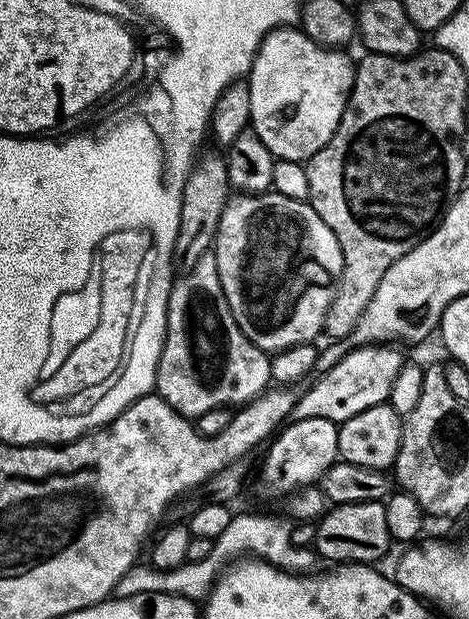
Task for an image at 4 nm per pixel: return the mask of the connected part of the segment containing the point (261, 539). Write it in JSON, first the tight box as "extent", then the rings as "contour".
{"extent":[115,512,319,602],"contour":[[[245,512],[242,516],[234,515],[227,530],[223,530],[221,537],[214,540],[213,549],[211,554],[207,554],[207,558],[203,558],[199,562],[186,562],[171,570],[154,568],[148,563],[145,565],[144,562],[138,562],[127,570],[127,574],[123,574],[123,578],[119,578],[115,589],[116,595],[118,597],[138,596],[139,594],[158,592],[201,602],[212,592],[213,585],[217,583],[226,565],[234,558],[241,558],[246,554],[253,558],[263,559],[275,568],[281,568],[285,572],[294,574],[305,574],[316,569],[313,568],[319,563],[316,551],[312,547],[300,548],[293,541],[292,526],[294,527],[294,525],[288,519],[286,520],[281,516],[256,516],[253,512]]]}

